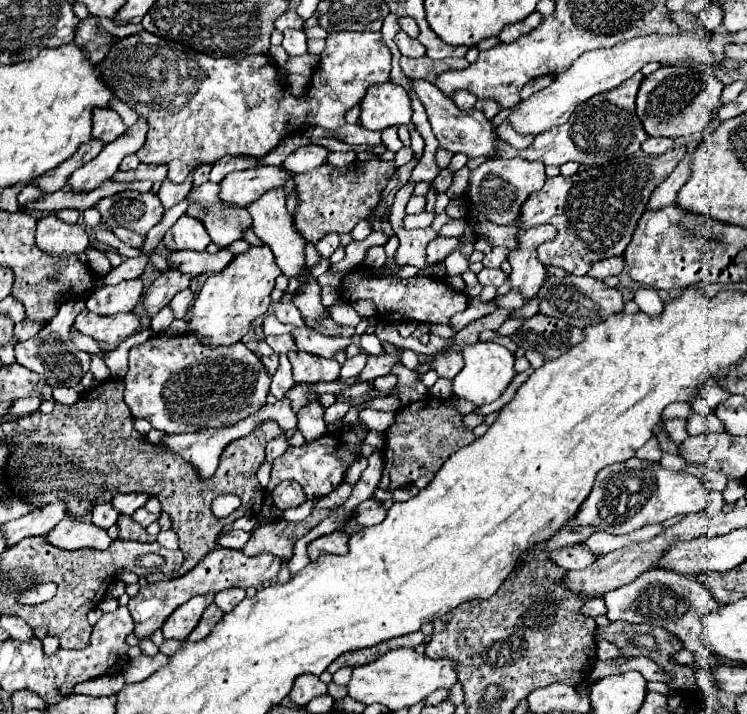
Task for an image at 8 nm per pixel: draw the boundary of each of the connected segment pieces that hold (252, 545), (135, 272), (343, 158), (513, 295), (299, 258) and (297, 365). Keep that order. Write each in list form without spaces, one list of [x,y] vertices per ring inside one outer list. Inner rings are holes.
[[[333,507],[333,509],[313,509],[313,513],[311,513],[307,519],[297,521],[297,523],[285,521],[285,519],[275,519],[275,521],[271,521],[271,523],[267,523],[265,527],[253,531],[251,539],[249,539],[247,545],[243,547],[243,553],[245,553],[245,555],[271,553],[271,555],[275,555],[275,557],[279,557],[279,559],[283,559],[283,561],[289,561],[289,559],[293,557],[293,545],[297,543],[297,539],[301,539],[303,535],[307,535],[313,527],[317,527],[323,519],[327,519],[327,517],[331,515],[331,511],[335,511],[335,509],[337,509],[337,507]]]
[[[139,257],[139,259],[125,259],[119,267],[111,269],[105,275],[105,285],[115,285],[123,279],[131,279],[131,277],[139,277],[143,273],[147,265],[147,257]]]
[[[347,151],[347,152],[331,152],[329,155],[329,165],[333,165],[333,167],[343,167],[343,165],[347,165],[347,163],[351,163],[351,161],[355,161],[355,151]]]
[[[511,289],[504,296],[496,296],[494,301],[498,308],[507,310],[518,309],[526,304],[526,299],[518,289]]]
[[[273,189],[271,193],[265,193],[263,197],[259,197],[259,201],[251,203],[247,207],[251,219],[253,219],[253,231],[255,235],[267,243],[277,259],[277,265],[279,269],[283,271],[283,275],[287,277],[293,277],[297,275],[299,271],[303,271],[307,265],[305,265],[305,255],[303,255],[303,247],[305,247],[305,239],[297,233],[297,229],[293,227],[293,221],[285,209],[285,193],[283,189]]]
[[[291,351],[289,361],[293,365],[293,381],[301,383],[321,383],[321,381],[337,381],[341,365],[335,359],[315,357],[305,351]]]

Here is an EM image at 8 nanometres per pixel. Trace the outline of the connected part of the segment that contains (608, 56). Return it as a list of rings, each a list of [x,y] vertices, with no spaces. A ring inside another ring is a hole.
[[[695,17],[695,21],[699,25],[699,31],[687,31],[687,29],[679,27],[679,31],[675,35],[659,37],[653,33],[653,35],[635,37],[631,41],[621,41],[619,45],[613,45],[609,49],[595,49],[595,51],[583,53],[583,57],[579,57],[571,65],[571,69],[567,69],[565,73],[559,73],[547,89],[537,91],[529,99],[521,101],[517,105],[517,111],[507,117],[509,123],[523,135],[529,135],[529,133],[537,135],[537,133],[543,133],[555,125],[563,125],[579,103],[591,99],[597,93],[615,89],[625,79],[633,77],[649,61],[655,61],[661,65],[677,65],[677,63],[685,63],[685,61],[695,61],[695,63],[721,69],[723,63],[711,63],[711,57],[713,57],[713,53],[709,49],[711,33],[705,31],[703,21],[699,17]]]

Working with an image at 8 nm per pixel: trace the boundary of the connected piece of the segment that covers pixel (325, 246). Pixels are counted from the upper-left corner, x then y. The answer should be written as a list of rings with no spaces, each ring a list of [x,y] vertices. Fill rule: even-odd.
[[[329,233],[329,235],[325,235],[315,247],[317,247],[317,251],[319,251],[321,257],[329,259],[331,253],[339,247],[339,235],[337,235],[337,233]]]

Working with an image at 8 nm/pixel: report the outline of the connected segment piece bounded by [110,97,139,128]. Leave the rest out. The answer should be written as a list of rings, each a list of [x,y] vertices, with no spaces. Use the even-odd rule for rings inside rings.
[[[113,97],[111,100],[110,108],[114,109],[121,116],[123,122],[128,128],[133,126],[139,118],[137,113],[133,111],[127,103],[117,99],[117,97]]]

